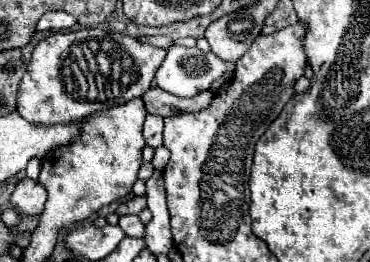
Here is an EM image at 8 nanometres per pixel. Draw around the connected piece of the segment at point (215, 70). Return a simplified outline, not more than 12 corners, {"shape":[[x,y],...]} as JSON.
{"shape":[[173,46],[155,84],[191,98],[233,72],[235,64]]}

